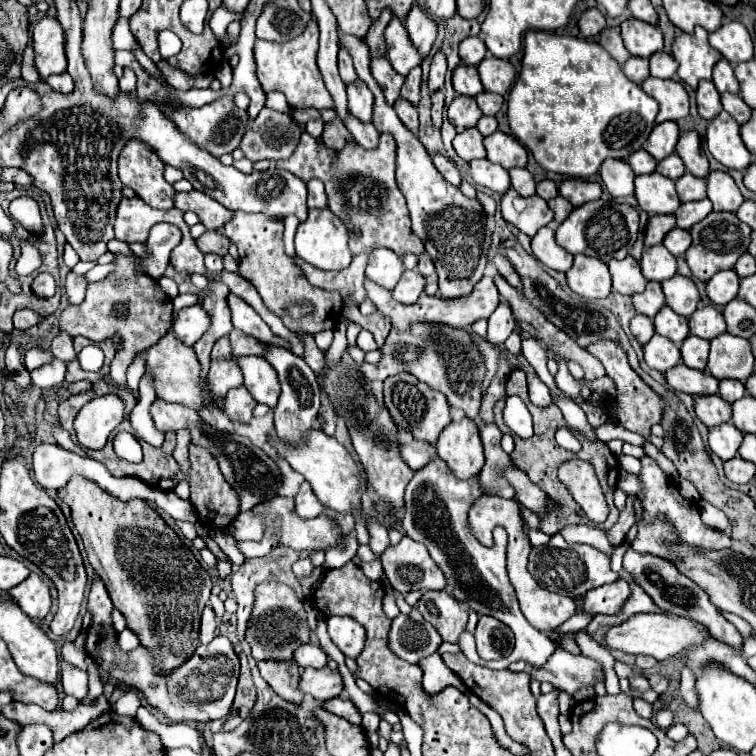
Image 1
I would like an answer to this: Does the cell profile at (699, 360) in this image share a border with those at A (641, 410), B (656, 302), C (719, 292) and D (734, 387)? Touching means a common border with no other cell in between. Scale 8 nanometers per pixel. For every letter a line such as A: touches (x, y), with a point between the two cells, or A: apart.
A: apart
B: apart
C: apart
D: apart

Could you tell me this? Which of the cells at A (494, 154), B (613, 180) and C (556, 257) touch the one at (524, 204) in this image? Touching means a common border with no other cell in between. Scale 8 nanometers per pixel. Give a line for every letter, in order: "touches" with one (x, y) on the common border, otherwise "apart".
A: apart
B: apart
C: touches (539, 229)

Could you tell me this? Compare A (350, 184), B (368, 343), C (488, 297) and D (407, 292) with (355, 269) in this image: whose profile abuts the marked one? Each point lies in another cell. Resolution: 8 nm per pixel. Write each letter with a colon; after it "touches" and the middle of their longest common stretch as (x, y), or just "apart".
A: touches (362, 251)
B: apart
C: touches (364, 287)
D: apart

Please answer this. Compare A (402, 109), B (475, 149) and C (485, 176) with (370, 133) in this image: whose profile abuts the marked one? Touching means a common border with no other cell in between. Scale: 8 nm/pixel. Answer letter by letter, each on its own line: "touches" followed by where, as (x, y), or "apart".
A: apart
B: apart
C: apart

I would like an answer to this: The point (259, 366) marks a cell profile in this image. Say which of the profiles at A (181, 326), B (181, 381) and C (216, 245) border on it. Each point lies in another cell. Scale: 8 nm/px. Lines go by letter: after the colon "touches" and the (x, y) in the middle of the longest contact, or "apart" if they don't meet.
A: apart
B: apart
C: apart

